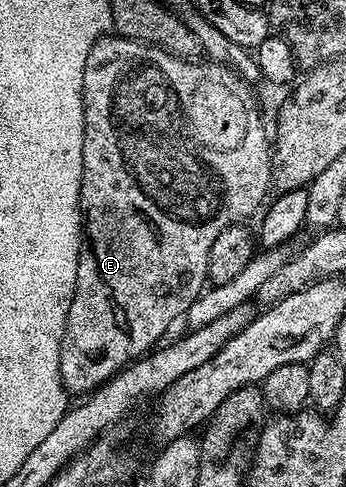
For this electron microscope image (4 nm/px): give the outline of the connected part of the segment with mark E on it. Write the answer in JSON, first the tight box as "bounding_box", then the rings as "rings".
{"bounding_box":[60,37,272,393],"rings":[[[103,37],[96,45],[92,45],[92,53],[88,53],[88,61],[84,65],[84,165],[80,185],[84,242],[76,265],[76,289],[72,305],[68,309],[68,321],[60,345],[60,377],[70,393],[89,393],[105,383],[127,364],[145,356],[159,342],[157,339],[177,319],[179,322],[185,316],[187,309],[198,300],[200,292],[207,286],[206,270],[212,241],[220,237],[224,228],[234,223],[242,223],[254,210],[257,212],[267,202],[266,190],[269,192],[272,187],[272,139],[269,134],[266,136],[262,115],[254,104],[254,95],[250,92],[253,90],[246,80],[239,78],[231,68],[220,63],[187,61],[171,55],[159,46],[149,46],[121,37],[110,38]]]}

